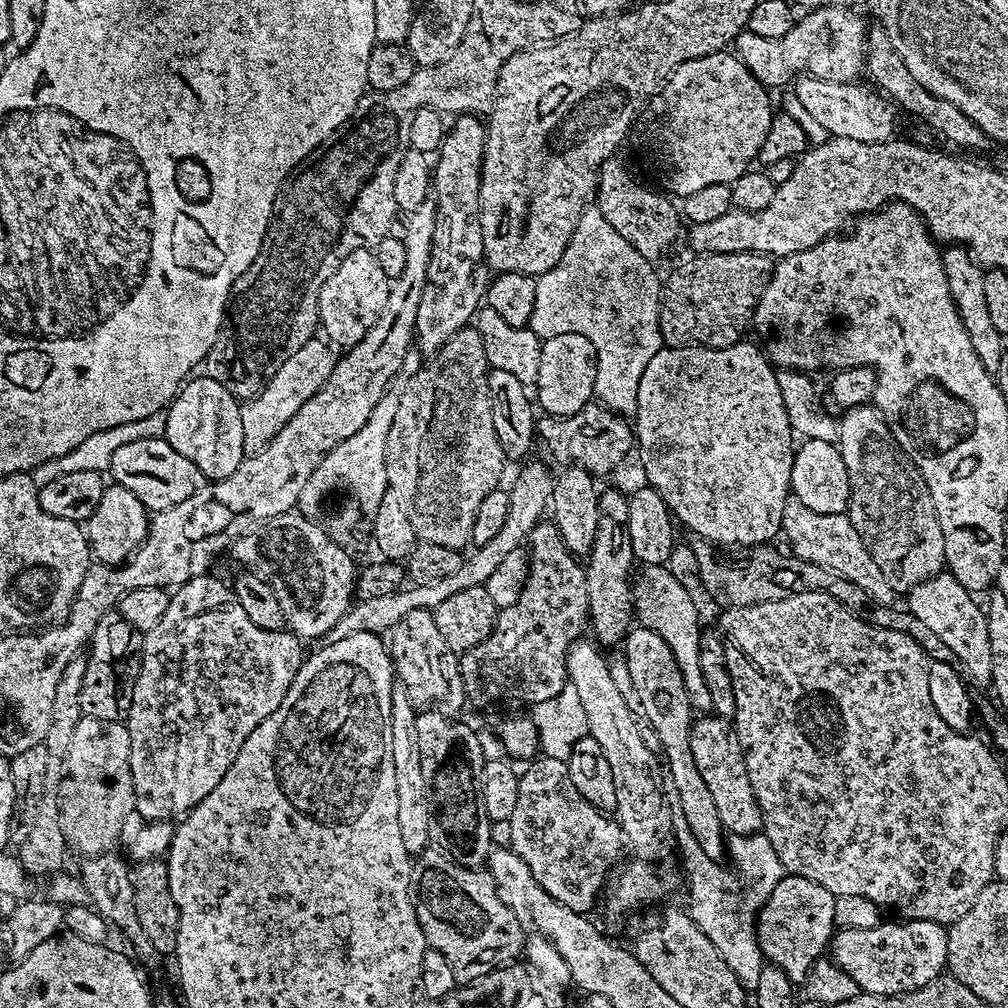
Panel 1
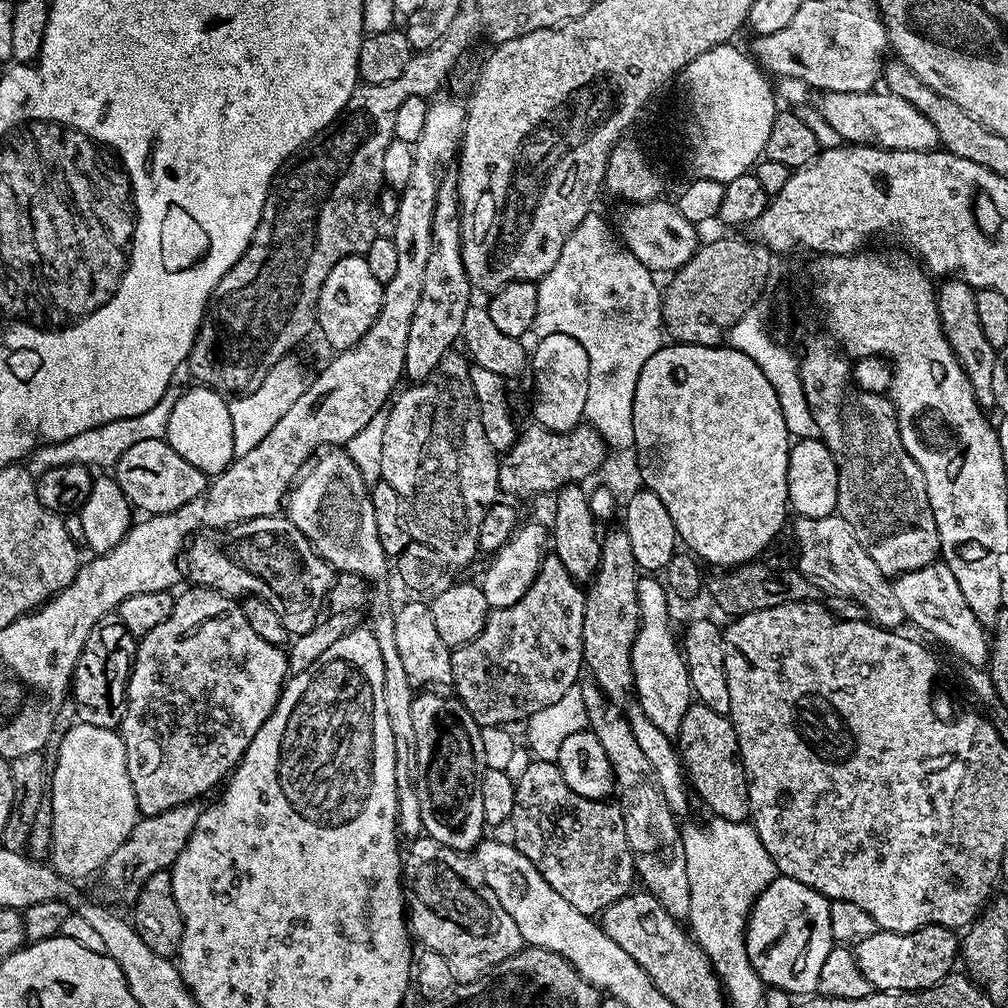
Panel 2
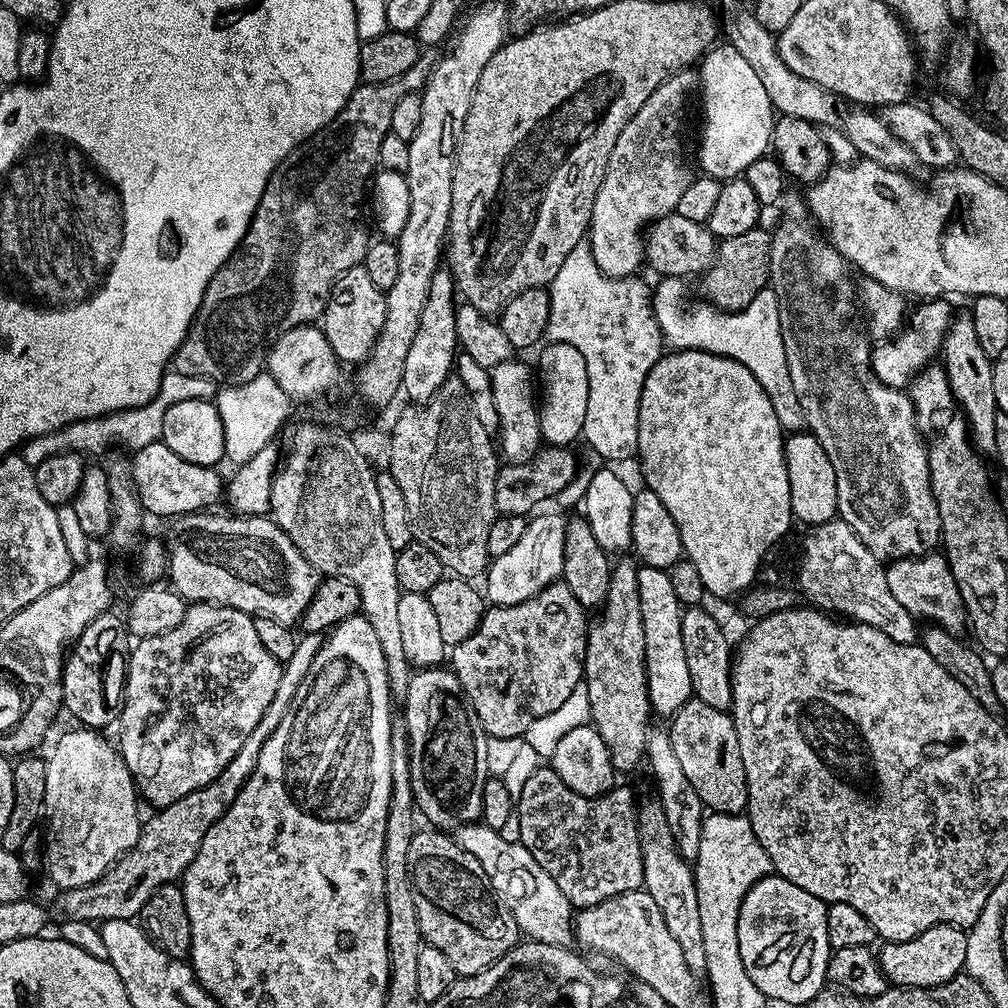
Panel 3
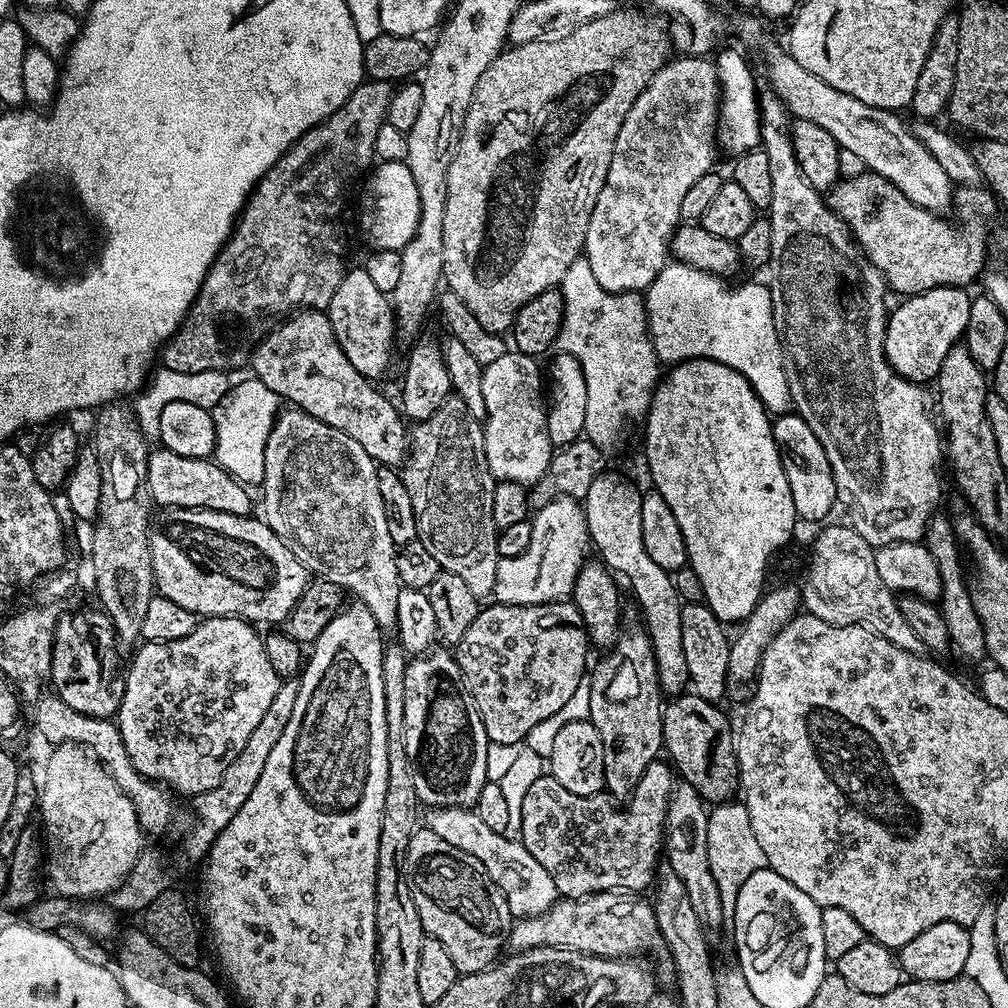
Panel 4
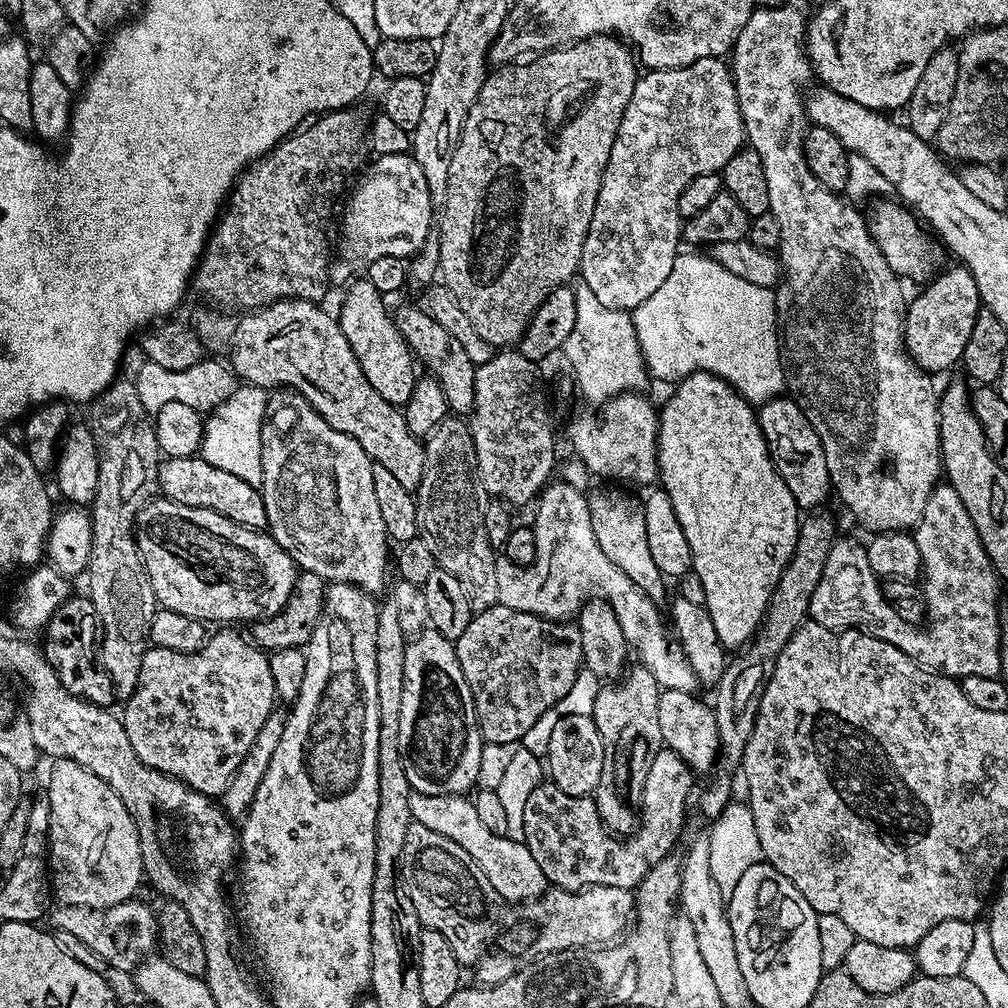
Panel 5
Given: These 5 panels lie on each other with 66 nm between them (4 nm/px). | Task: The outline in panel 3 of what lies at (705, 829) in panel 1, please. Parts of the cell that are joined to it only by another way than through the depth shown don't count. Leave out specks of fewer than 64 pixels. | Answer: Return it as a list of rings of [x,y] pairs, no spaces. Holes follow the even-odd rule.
[[[638,567],[638,598],[642,602],[642,630],[646,634],[648,697],[657,717],[671,718],[694,696],[689,663],[686,662],[685,643],[682,642],[682,605],[674,594],[669,573],[662,568]]]

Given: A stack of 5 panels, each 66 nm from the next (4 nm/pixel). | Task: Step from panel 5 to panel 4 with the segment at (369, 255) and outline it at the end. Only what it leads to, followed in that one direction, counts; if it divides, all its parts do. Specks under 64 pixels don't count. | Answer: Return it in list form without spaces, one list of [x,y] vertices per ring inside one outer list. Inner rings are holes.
[[[380,162],[371,169],[367,180],[364,205],[360,208],[360,224],[364,227],[364,236],[377,252],[399,252],[406,246],[406,242],[410,242],[410,238],[414,238],[414,230],[418,230],[420,203],[414,174],[410,174],[405,162]]]

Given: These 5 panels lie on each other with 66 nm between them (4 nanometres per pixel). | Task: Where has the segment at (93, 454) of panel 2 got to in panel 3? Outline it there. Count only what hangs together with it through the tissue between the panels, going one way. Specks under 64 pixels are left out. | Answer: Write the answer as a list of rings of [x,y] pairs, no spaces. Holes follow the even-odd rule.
[[[169,370],[165,372],[158,386],[158,394],[150,402],[146,402],[146,406],[128,408],[124,412],[112,412],[108,416],[95,416],[89,420],[75,420],[73,424],[68,424],[57,432],[29,440],[23,445],[22,455],[29,466],[36,468],[42,462],[46,462],[46,458],[54,458],[54,454],[63,452],[89,454],[88,452],[104,452],[115,444],[121,444],[129,450],[159,444],[162,440],[162,422],[166,418],[166,410],[170,410],[174,402],[212,400],[217,391],[218,385],[213,380]]]

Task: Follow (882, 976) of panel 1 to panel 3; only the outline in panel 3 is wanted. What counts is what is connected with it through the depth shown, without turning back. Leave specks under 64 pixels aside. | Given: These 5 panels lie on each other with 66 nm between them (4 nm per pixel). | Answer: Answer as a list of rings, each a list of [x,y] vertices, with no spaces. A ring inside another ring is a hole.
[[[939,924],[906,942],[885,943],[884,949],[879,949],[878,952],[880,969],[884,971],[889,982],[901,988],[933,988],[964,972],[967,937],[967,931],[963,928],[955,928],[953,924]]]

